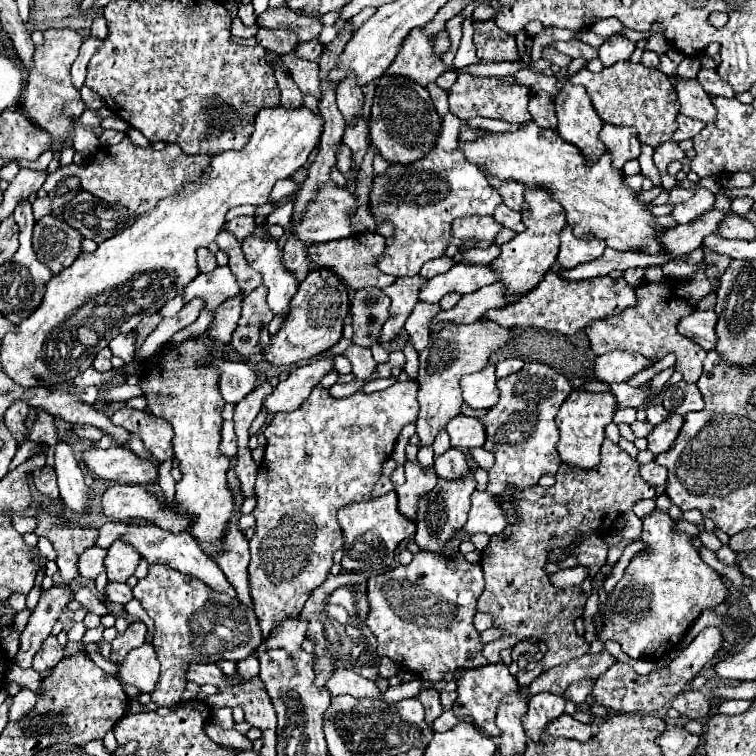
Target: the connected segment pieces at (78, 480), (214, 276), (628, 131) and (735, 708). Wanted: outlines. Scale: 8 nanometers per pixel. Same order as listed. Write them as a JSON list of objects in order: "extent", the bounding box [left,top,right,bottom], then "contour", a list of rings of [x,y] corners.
[{"extent":[54,439,90,513],"contour":[[[62,439],[54,445],[54,471],[58,475],[60,499],[68,509],[80,513],[88,505],[90,491],[84,485],[84,475],[74,457],[72,445]]]},{"extent":[184,267,242,311],"contour":[[[216,267],[210,273],[200,273],[184,289],[184,301],[202,297],[206,301],[206,309],[212,309],[212,311],[224,301],[238,295],[242,295],[242,289],[234,273],[230,271],[230,267]]]},{"extent":[600,123,640,169],"contour":[[[604,123],[600,131],[600,141],[606,145],[606,149],[612,153],[614,167],[622,169],[622,165],[630,159],[636,159],[640,155],[640,141],[638,131],[626,125],[612,125]]]},{"extent":[716,700,752,715],"contour":[[[726,700],[716,706],[716,712],[727,715],[740,714],[746,711],[752,701],[747,700]]]}]

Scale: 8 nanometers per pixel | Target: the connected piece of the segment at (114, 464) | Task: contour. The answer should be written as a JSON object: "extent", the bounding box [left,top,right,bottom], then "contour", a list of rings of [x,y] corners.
{"extent":[82,446,158,485],"contour":[[[91,446],[82,457],[86,467],[100,479],[138,485],[156,483],[158,479],[158,469],[150,459],[140,457],[124,446],[107,449]]]}

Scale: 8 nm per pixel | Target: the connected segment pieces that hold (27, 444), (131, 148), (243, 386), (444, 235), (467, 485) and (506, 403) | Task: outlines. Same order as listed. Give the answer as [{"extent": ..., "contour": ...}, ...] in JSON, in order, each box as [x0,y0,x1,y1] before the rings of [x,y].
[{"extent":[10,441,40,471],"contour":[[[24,441],[24,443],[20,443],[18,449],[16,449],[16,455],[14,455],[12,463],[10,463],[10,471],[16,469],[18,465],[22,465],[26,459],[30,459],[34,453],[38,453],[38,449],[40,449],[40,443],[34,443],[34,441]]]},{"extent":[44,135,210,215],"contour":[[[126,135],[118,145],[100,149],[94,157],[90,157],[84,165],[68,165],[56,169],[46,181],[44,189],[54,191],[56,183],[64,175],[76,175],[82,183],[82,189],[108,201],[108,203],[118,203],[132,213],[140,215],[146,213],[148,209],[154,209],[162,199],[172,197],[174,193],[184,189],[184,183],[194,183],[202,175],[202,167],[210,161],[208,155],[186,155],[178,145],[168,145],[164,151],[156,151],[152,147],[138,147],[130,141]]]},{"extent":[212,357,256,403],"contour":[[[212,357],[214,365],[220,365],[220,393],[226,403],[240,403],[250,389],[256,387],[256,373],[246,363],[232,363],[232,361],[220,361]]]},{"extent":[370,113,502,277],"contour":[[[454,113],[444,115],[442,135],[436,147],[414,165],[390,165],[384,175],[374,177],[370,191],[370,209],[378,219],[390,219],[394,223],[394,239],[388,239],[386,251],[378,261],[382,273],[394,277],[412,277],[418,275],[420,267],[444,255],[449,246],[450,225],[458,217],[472,215],[492,215],[494,209],[502,203],[502,197],[486,181],[480,167],[466,159],[458,147],[458,133],[462,121]]]},{"extent":[414,469,476,549],"contour":[[[468,469],[466,475],[458,477],[458,479],[444,479],[438,477],[436,487],[426,493],[420,495],[418,499],[418,513],[416,513],[416,535],[414,541],[420,545],[420,549],[442,549],[446,545],[446,541],[452,539],[452,535],[458,531],[458,525],[464,525],[468,511],[470,511],[470,495],[474,493],[476,487],[476,479],[472,469]]]},{"extent":[480,363,572,495],"contour":[[[526,363],[518,373],[498,379],[498,391],[500,401],[480,419],[486,425],[484,449],[490,449],[496,455],[488,483],[488,491],[492,495],[502,495],[508,485],[518,489],[532,487],[544,473],[556,475],[560,457],[556,453],[558,427],[554,417],[558,407],[572,393],[572,383],[548,365]]]}]

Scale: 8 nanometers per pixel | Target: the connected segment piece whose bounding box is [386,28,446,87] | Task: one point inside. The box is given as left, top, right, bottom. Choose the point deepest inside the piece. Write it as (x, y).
(415, 60)

